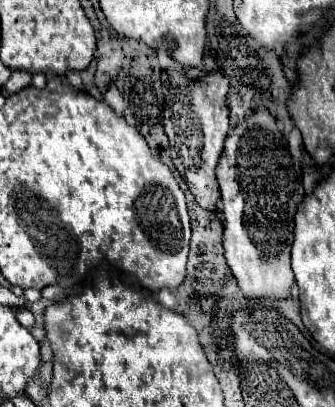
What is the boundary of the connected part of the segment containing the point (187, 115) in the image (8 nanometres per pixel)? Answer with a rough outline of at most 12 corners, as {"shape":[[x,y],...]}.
{"shape":[[163,72],[171,160],[203,210],[229,130],[229,80]]}

